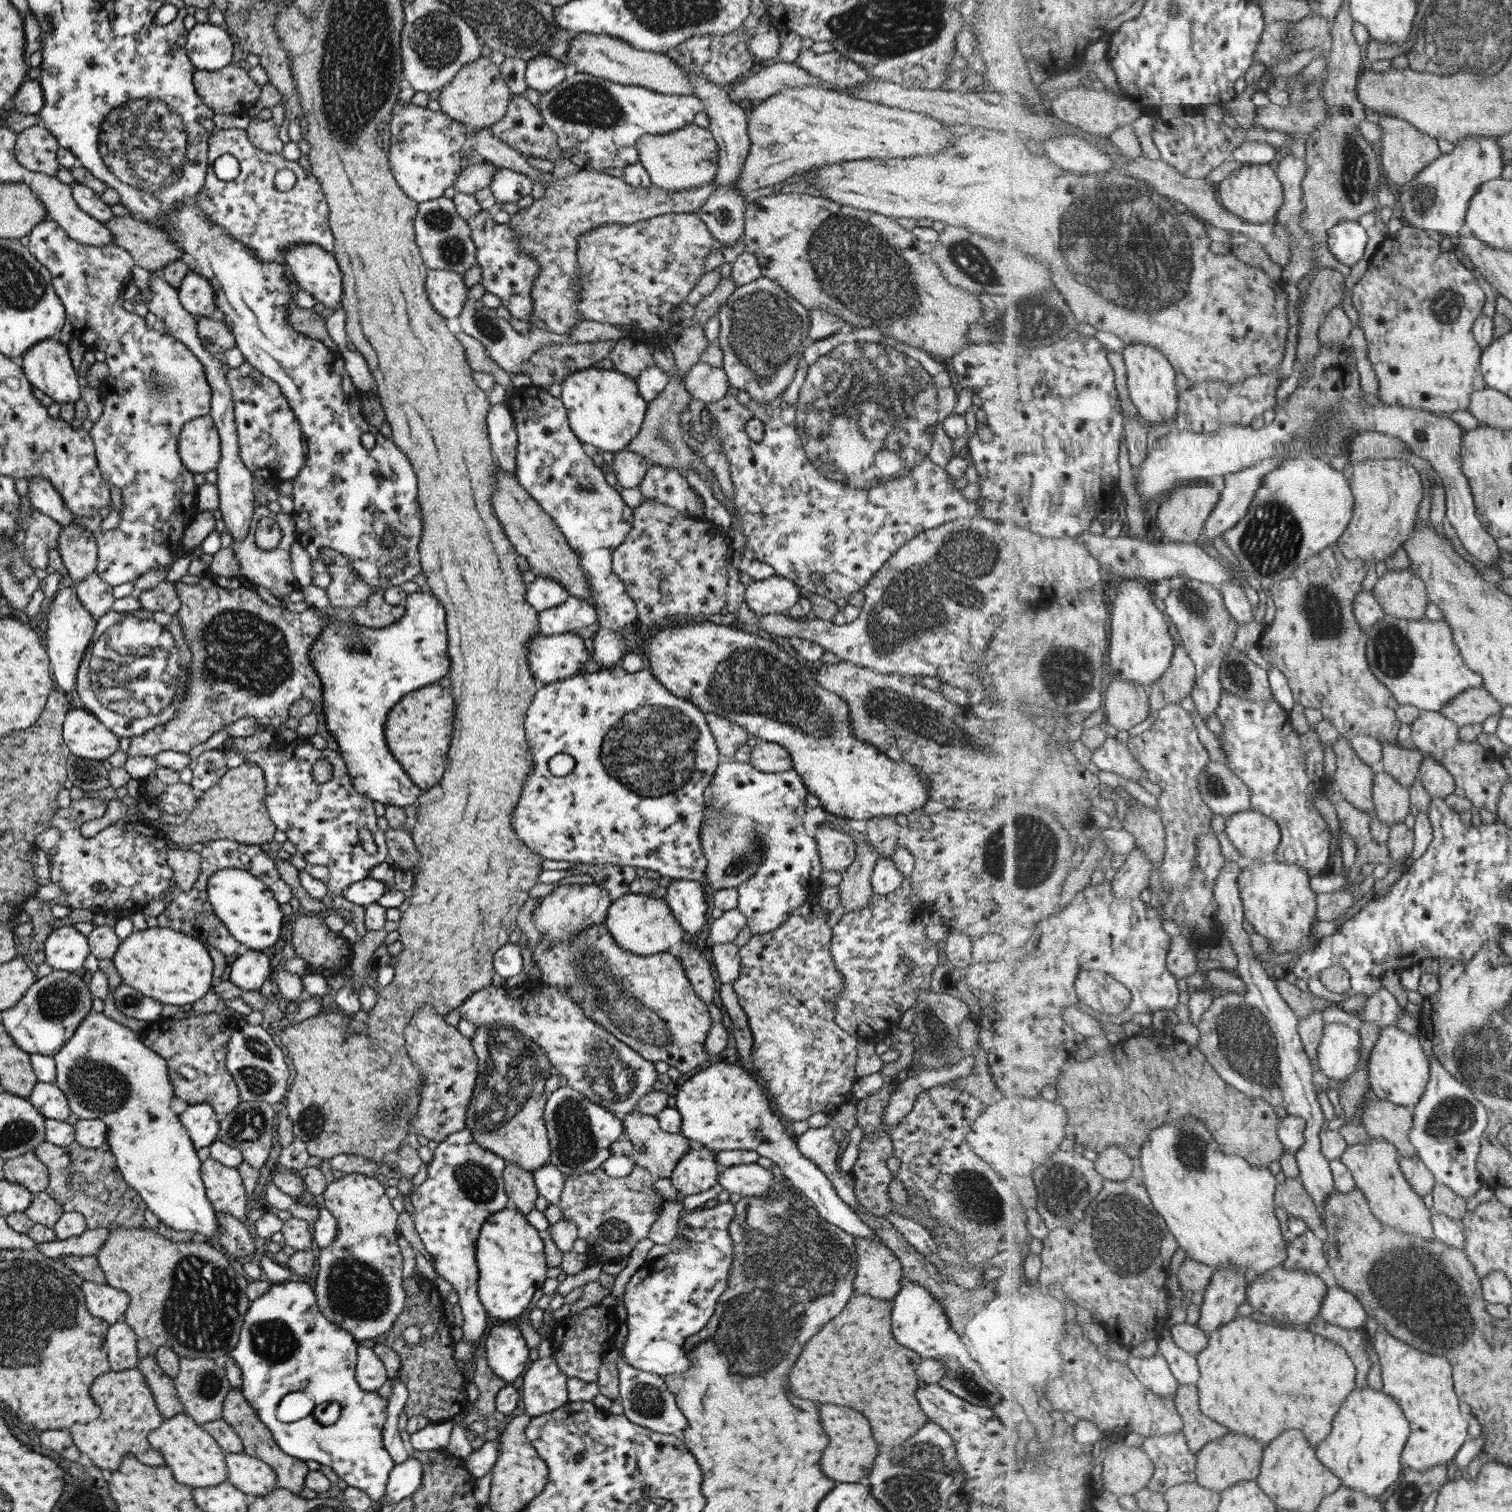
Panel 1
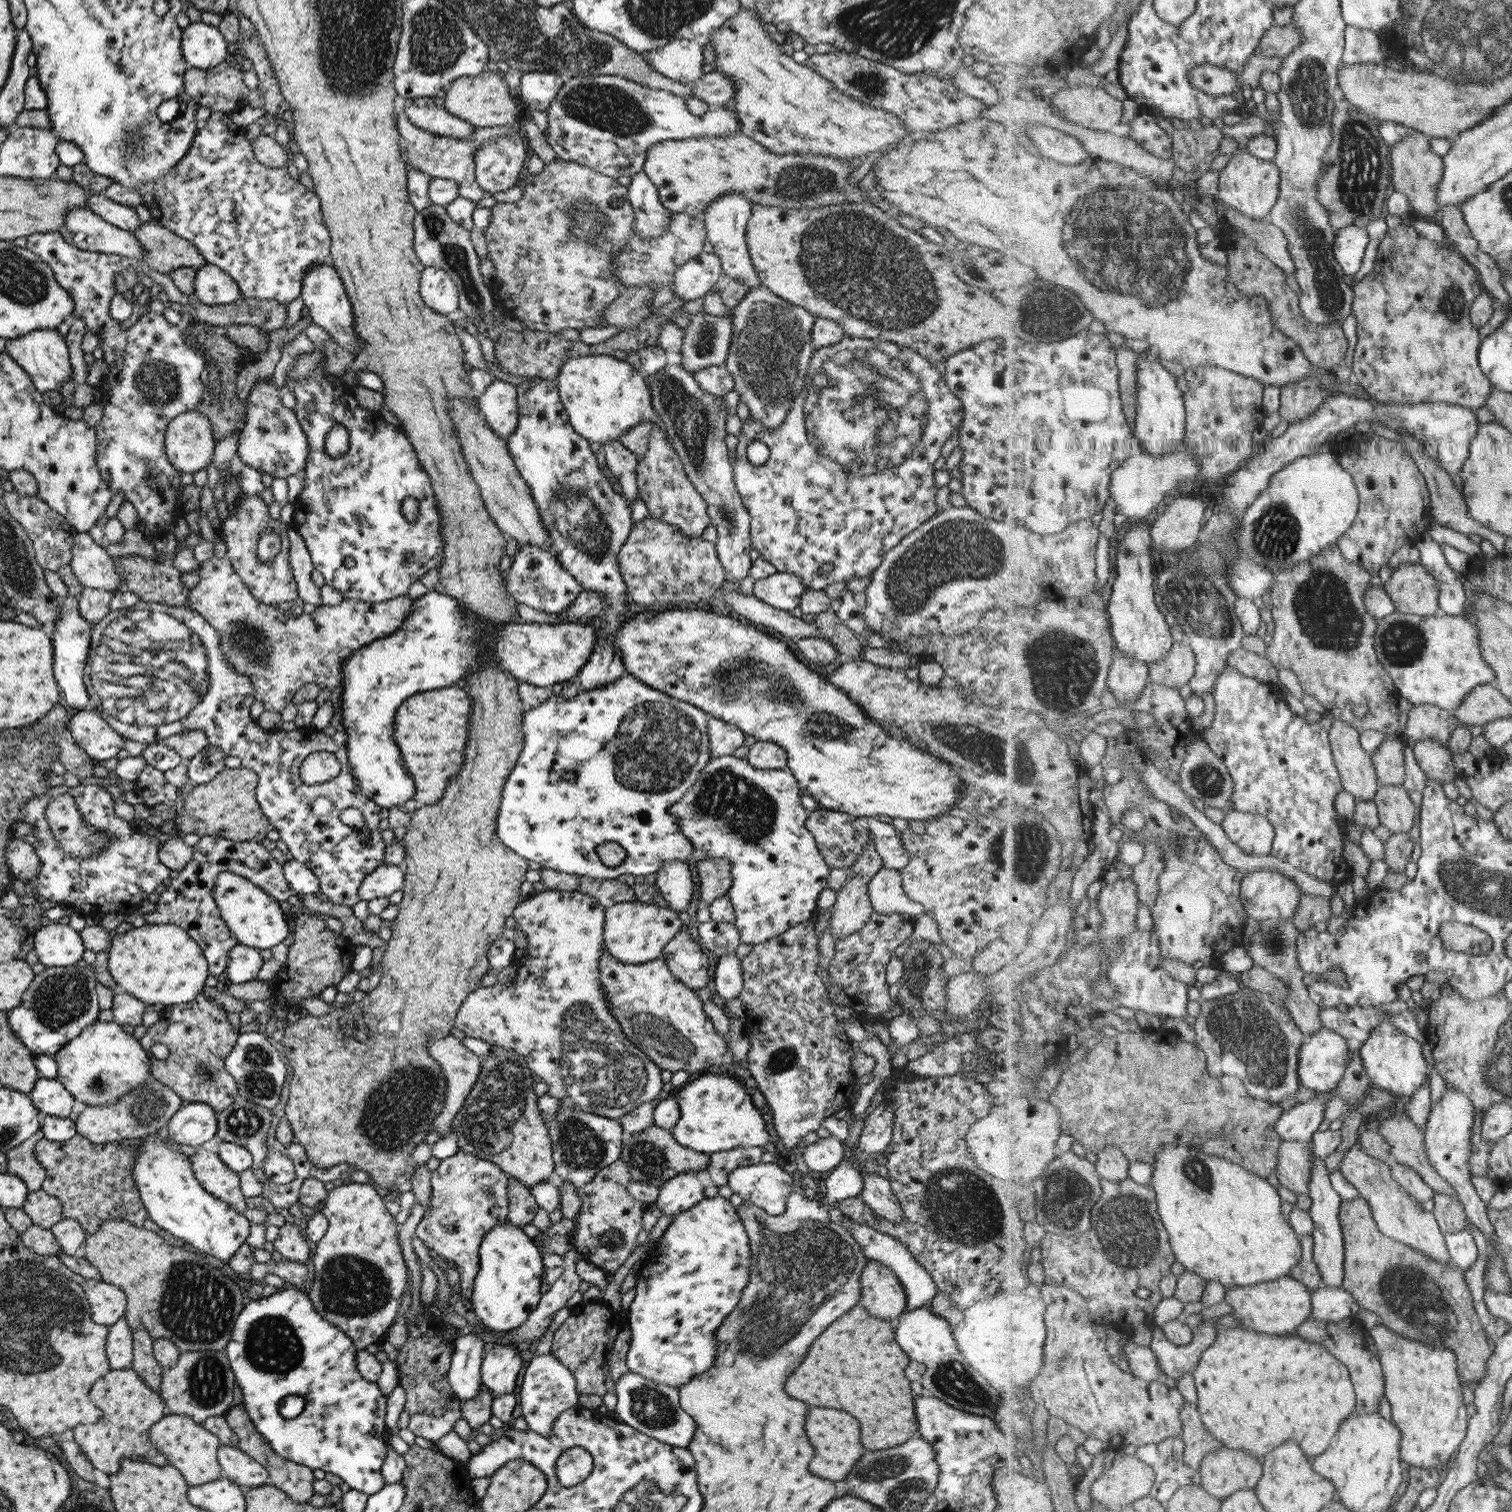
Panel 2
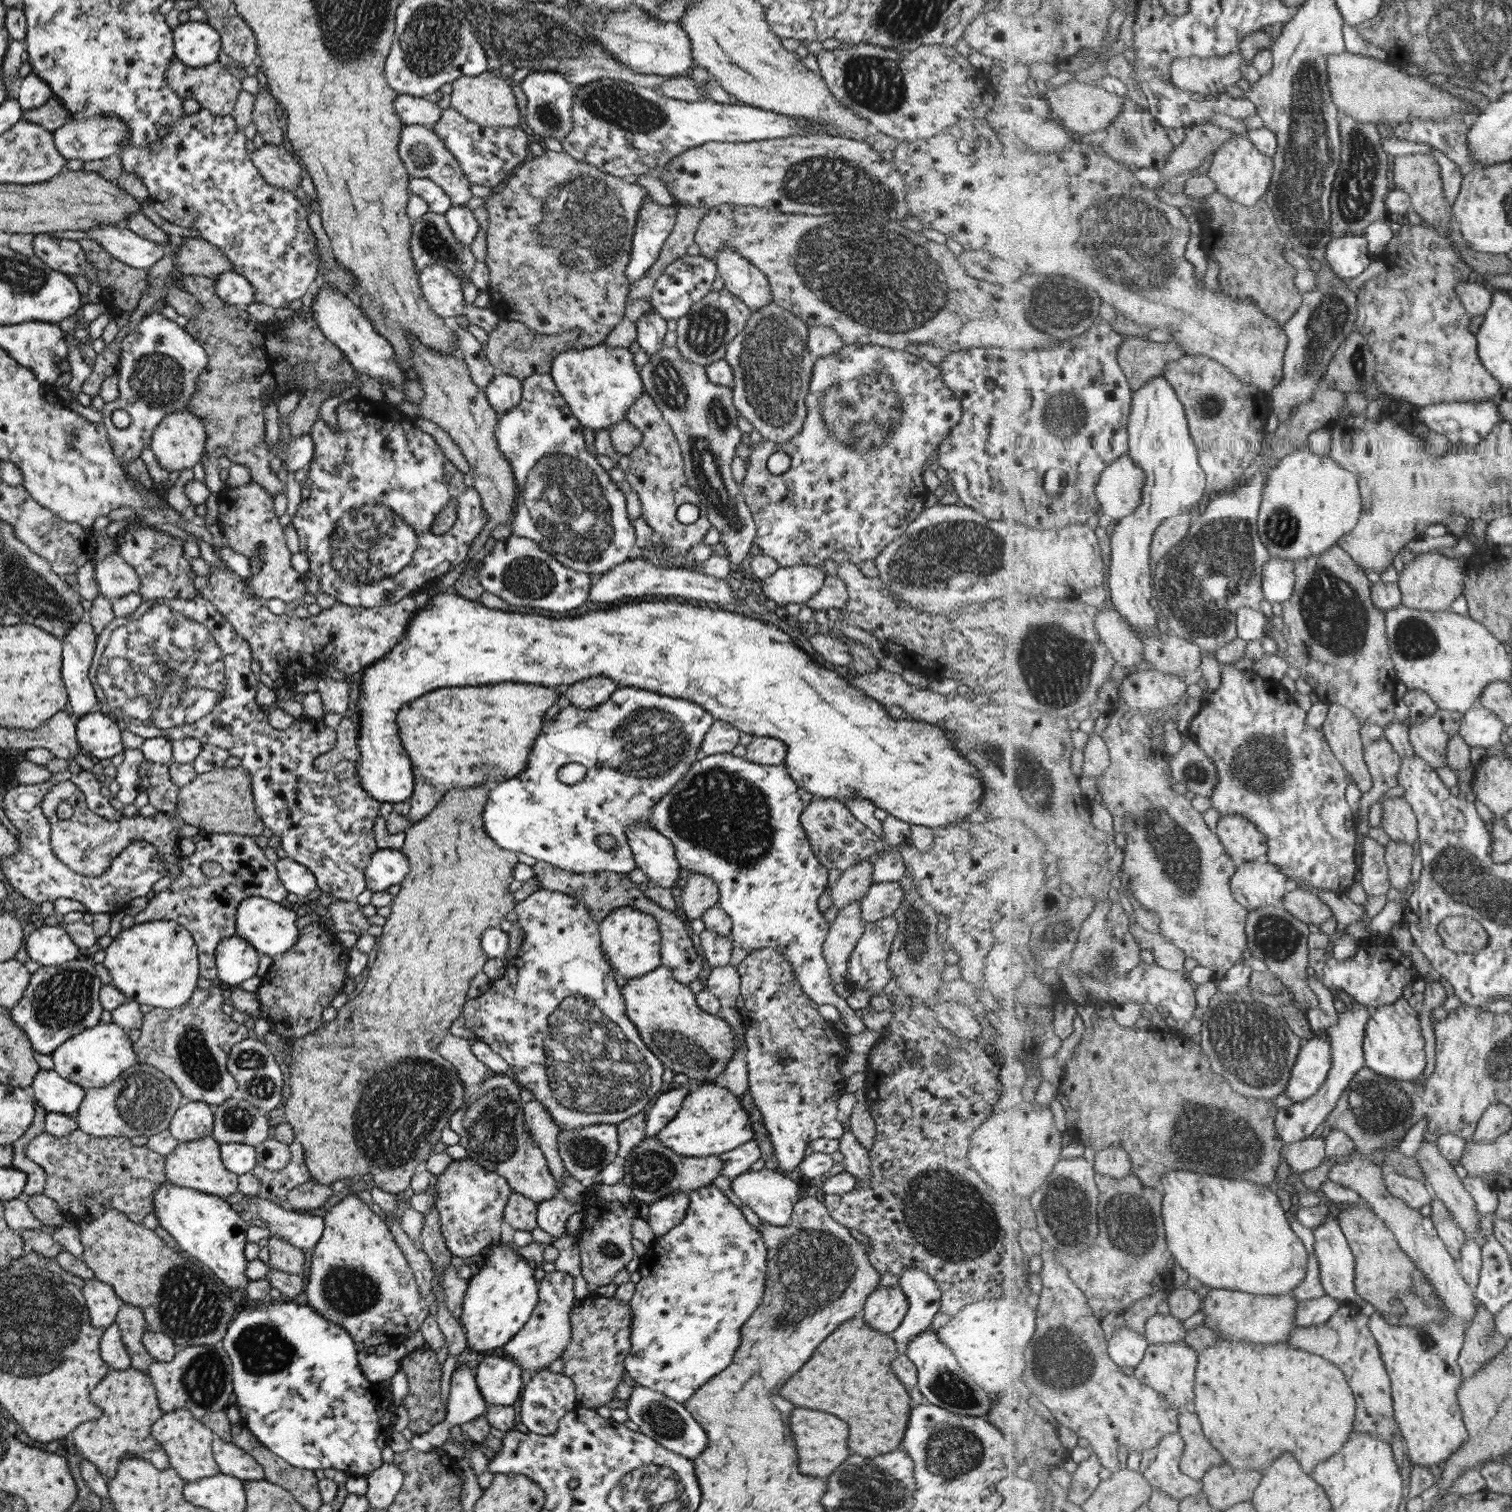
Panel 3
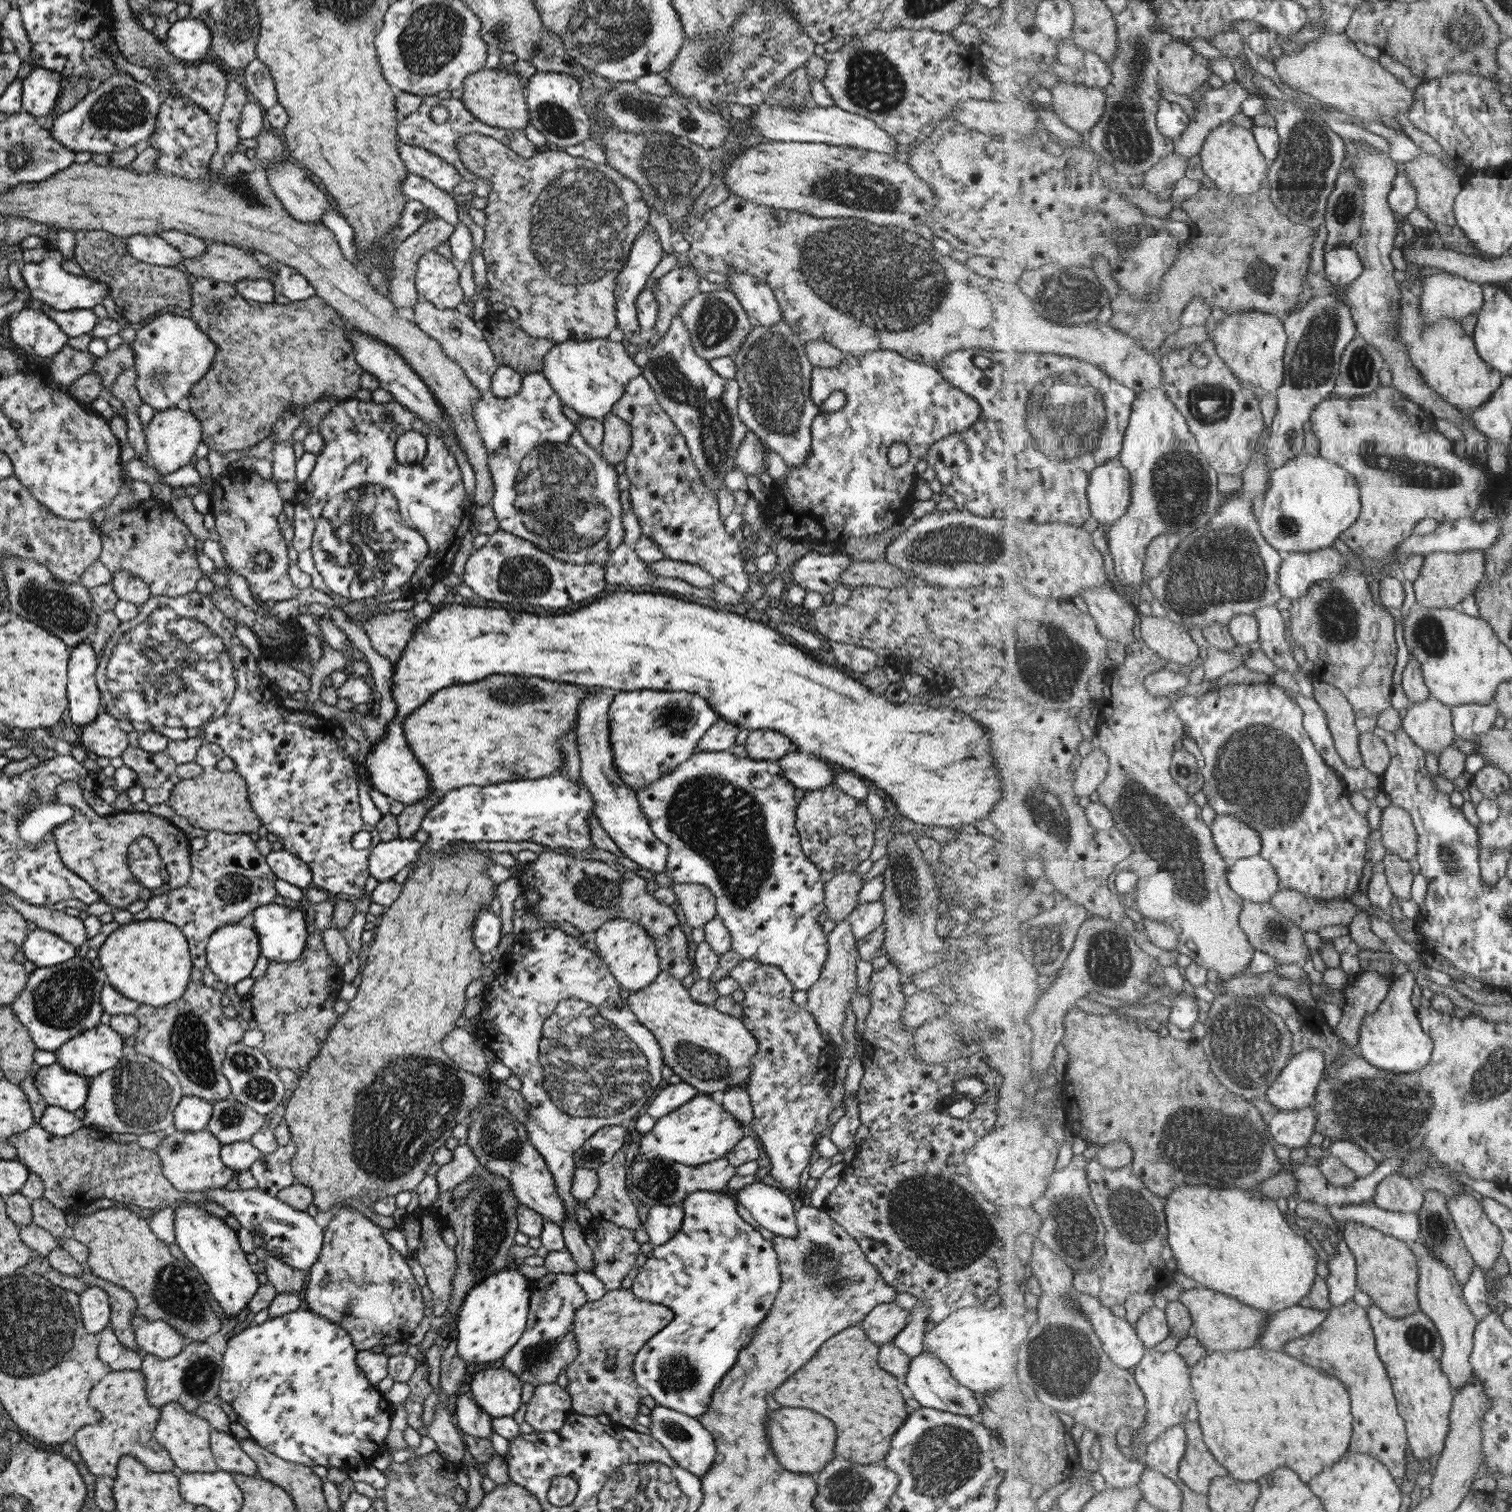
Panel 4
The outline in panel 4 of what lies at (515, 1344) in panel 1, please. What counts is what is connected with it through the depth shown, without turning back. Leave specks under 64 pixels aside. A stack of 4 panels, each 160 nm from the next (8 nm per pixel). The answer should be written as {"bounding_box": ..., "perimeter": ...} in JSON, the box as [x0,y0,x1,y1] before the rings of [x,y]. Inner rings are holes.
{"bounding_box":[471,1367,522,1419],"perimeter":[[[503,1367],[485,1368],[473,1374],[471,1398],[491,1419],[510,1416],[517,1410],[522,1382]]]}

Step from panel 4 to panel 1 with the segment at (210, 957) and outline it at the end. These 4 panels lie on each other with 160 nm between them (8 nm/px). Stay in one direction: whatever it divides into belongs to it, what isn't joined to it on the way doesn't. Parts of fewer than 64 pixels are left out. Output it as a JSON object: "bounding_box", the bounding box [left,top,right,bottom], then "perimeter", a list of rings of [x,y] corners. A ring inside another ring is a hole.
{"bounding_box":[228,949,272,991],"perimeter":[[[241,949],[229,966],[228,982],[241,991],[259,991],[267,978],[272,978],[266,953]]]}

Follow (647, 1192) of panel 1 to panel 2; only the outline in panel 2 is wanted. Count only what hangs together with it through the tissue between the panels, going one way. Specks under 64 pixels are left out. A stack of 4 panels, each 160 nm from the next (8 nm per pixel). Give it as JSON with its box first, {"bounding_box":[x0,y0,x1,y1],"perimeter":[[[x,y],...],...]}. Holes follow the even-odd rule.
{"bounding_box":[571,1158,644,1275],"perimeter":[[[621,1158],[601,1169],[583,1186],[576,1187],[580,1200],[576,1229],[571,1236],[572,1247],[583,1260],[590,1262],[605,1275],[613,1274],[635,1249],[637,1232],[641,1230],[641,1216],[644,1203],[634,1199],[628,1193],[628,1184],[632,1182],[628,1166]]]}

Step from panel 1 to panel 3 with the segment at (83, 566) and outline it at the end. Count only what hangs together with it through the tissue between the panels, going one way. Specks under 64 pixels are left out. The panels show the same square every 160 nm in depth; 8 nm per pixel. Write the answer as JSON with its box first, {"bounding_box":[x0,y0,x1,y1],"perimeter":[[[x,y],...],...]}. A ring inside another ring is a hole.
{"bounding_box":[92,554,139,601],"perimeter":[[[107,554],[101,562],[92,565],[98,594],[112,601],[139,589],[138,576],[117,554]]]}

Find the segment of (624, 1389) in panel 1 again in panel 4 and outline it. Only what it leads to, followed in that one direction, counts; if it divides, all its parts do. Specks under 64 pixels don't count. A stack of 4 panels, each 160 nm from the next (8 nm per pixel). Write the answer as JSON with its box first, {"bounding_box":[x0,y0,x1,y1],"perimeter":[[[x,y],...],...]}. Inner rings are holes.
{"bounding_box":[648,1403,716,1479],"perimeter":[[[657,1403],[650,1409],[648,1417],[649,1435],[663,1446],[671,1460],[679,1465],[679,1468],[687,1470],[689,1474],[693,1474],[695,1478],[700,1479],[709,1470],[711,1462],[715,1460],[716,1447],[709,1431],[705,1430],[705,1427],[697,1422],[696,1418],[681,1414]]]}

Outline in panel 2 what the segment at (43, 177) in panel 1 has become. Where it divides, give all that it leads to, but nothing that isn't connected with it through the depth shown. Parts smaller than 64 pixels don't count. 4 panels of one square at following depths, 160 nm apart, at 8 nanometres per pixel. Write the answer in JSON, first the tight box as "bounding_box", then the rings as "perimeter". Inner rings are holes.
{"bounding_box":[58,207,144,264],"perimeter":[[[71,207],[58,231],[65,242],[80,250],[124,256],[134,264],[142,259],[144,250],[131,232],[101,220],[85,207]]]}

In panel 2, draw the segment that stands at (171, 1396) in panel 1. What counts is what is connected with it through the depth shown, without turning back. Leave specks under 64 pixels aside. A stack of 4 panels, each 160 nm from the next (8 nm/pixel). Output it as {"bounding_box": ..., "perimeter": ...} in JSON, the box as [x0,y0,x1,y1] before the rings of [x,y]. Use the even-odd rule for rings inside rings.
{"bounding_box":[130,1326,162,1392],"perimeter":[[[142,1326],[132,1332],[132,1363],[130,1368],[155,1392],[160,1392],[162,1367],[152,1353],[153,1340]]]}

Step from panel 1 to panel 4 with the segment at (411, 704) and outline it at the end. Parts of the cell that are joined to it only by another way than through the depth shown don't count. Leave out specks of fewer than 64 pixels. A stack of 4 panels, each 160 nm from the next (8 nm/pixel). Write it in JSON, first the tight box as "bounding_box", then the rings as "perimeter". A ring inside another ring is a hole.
{"bounding_box":[396,674,589,839],"perimeter":[[[492,674],[477,682],[449,685],[437,690],[437,694],[401,721],[407,748],[428,778],[428,795],[423,800],[404,805],[396,816],[399,838],[409,839],[420,828],[421,819],[427,811],[450,790],[461,786],[483,787],[498,782],[533,780],[563,766],[563,754],[557,750],[557,740],[563,732],[575,728],[578,704],[586,697],[588,690],[589,687],[517,674]]]}

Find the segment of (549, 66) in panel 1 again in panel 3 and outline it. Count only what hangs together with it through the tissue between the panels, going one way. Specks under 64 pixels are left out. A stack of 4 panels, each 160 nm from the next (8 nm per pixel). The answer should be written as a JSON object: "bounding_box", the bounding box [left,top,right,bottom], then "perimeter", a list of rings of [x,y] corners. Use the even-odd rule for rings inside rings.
{"bounding_box":[519,72,576,141],"perimeter":[[[553,72],[529,73],[519,81],[519,88],[525,95],[524,123],[539,137],[560,141],[571,126],[571,97],[576,86],[571,86],[561,75]]]}

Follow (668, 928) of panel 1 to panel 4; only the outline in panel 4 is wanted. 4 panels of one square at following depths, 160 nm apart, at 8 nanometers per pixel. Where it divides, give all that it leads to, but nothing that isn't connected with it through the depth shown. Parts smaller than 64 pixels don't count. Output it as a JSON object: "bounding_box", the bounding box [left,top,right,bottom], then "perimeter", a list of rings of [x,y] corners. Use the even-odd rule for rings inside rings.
{"bounding_box":[595,918,659,992],"perimeter":[[[614,918],[610,921],[601,923],[595,933],[596,951],[595,954],[601,959],[601,962],[607,966],[607,970],[617,986],[630,992],[643,990],[659,974],[659,962],[656,955],[656,948],[653,939],[636,922],[622,918]]]}

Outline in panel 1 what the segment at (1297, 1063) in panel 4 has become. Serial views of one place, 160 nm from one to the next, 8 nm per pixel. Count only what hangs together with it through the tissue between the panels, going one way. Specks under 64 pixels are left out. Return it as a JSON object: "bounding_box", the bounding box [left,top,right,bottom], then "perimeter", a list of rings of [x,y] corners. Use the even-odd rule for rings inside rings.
{"bounding_box":[1319,1023,1361,1081],"perimeter":[[[1341,1023],[1324,1026],[1319,1047],[1321,1074],[1329,1079],[1345,1081],[1356,1072],[1361,1057],[1360,1030]]]}

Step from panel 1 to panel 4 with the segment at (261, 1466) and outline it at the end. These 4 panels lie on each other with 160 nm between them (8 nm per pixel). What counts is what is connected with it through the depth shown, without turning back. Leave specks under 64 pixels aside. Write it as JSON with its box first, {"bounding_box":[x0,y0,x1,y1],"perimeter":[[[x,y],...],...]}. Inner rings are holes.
{"bounding_box":[209,1429,258,1477],"perimeter":[[[210,1429],[209,1448],[219,1471],[229,1474],[241,1474],[249,1477],[258,1476],[256,1465],[248,1458],[238,1440],[231,1434]]]}

